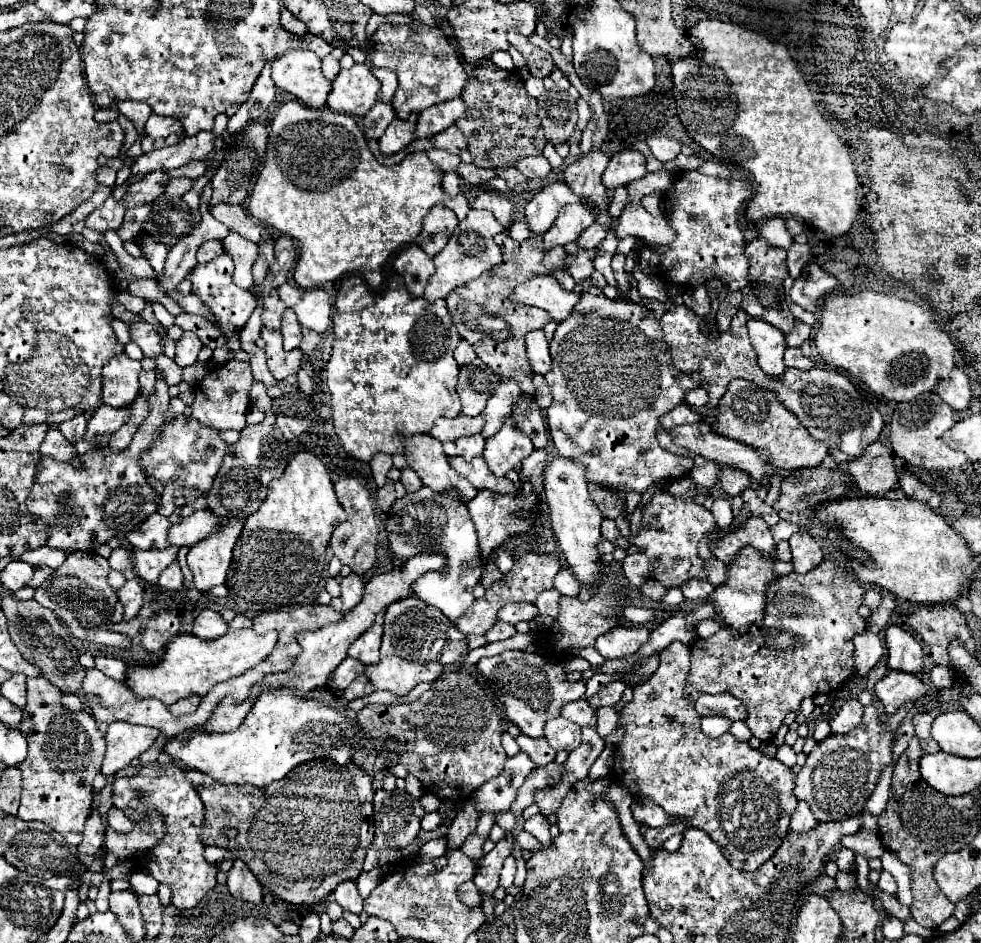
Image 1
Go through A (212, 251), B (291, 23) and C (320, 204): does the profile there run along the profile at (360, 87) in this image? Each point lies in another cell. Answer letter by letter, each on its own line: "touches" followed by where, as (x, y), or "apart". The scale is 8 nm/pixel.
A: apart
B: apart
C: touches (342, 113)

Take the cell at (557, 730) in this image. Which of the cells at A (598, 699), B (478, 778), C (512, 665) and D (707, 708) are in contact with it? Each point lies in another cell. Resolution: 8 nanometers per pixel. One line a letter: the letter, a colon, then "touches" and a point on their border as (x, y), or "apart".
A: apart
B: apart
C: touches (546, 722)
D: apart

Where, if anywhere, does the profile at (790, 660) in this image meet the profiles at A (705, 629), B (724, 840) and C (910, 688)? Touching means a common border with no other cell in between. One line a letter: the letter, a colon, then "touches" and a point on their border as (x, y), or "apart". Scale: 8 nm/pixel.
A: touches (710, 635)
B: touches (689, 663)
C: apart

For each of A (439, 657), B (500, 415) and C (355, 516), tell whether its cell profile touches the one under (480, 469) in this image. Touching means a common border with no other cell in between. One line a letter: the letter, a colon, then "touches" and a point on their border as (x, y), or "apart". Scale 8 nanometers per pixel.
A: apart
B: apart
C: apart

